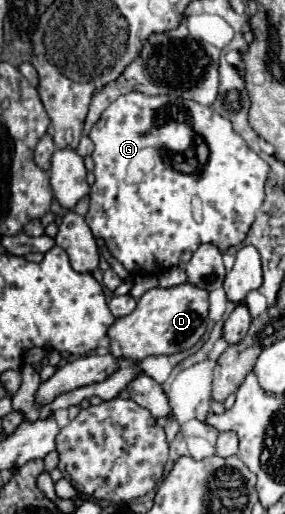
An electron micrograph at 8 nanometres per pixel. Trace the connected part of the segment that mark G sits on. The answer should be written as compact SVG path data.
M125 93L121 97L117 97L105 111L103 115L99 117L99 121L93 125L91 133L89 133L95 149L91 153L93 161L95 161L95 183L91 185L91 199L89 199L89 211L85 215L85 221L87 225L91 227L91 233L93 237L97 239L103 239L107 251L133 275L141 275L141 273L153 273L153 275L159 275L171 267L183 267L189 257L197 251L197 247L201 243L209 243L213 241L221 251L227 251L227 247L231 245L239 245L243 239L245 239L245 233L249 231L249 225L253 223L253 217L257 213L257 209L261 207L263 199L265 199L265 191L263 191L263 185L265 185L265 179L267 179L267 173L269 173L269 165L253 151L249 149L249 145L243 141L241 135L237 135L231 127L231 123L227 119L223 119L219 113L211 111L209 107L205 105L199 105L195 101L187 101L187 99L181 99L181 97L175 97L175 95L157 95L157 97L151 97L151 95L145 95L145 93Z

